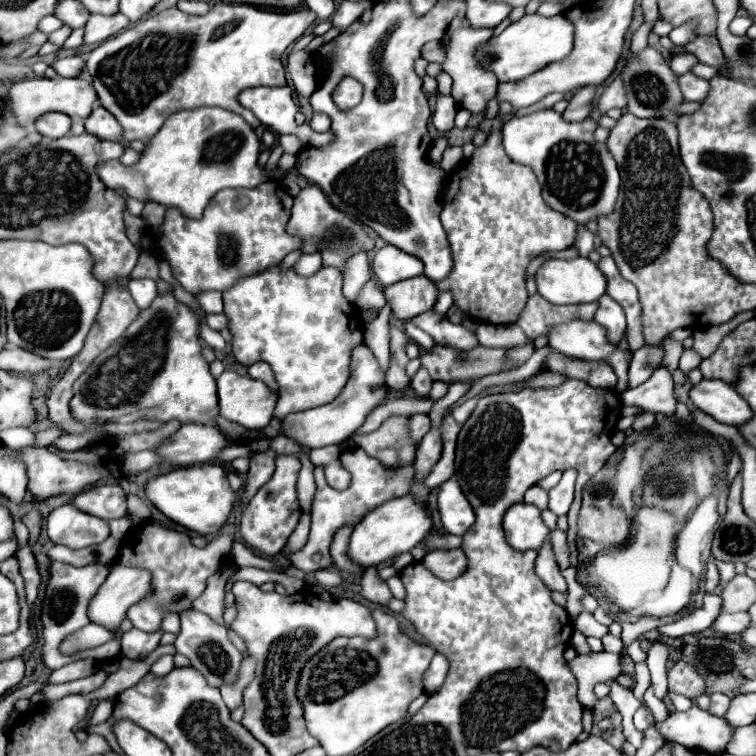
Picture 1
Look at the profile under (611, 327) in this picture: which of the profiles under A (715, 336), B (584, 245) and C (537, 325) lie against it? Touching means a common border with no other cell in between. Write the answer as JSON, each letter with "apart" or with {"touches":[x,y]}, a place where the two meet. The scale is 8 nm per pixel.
{"A":"apart","B":"apart","C":{"touches":[596,310]}}

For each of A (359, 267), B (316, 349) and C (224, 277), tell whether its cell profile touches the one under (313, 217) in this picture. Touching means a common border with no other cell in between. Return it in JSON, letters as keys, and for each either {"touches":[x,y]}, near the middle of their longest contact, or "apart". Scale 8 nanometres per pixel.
{"A":{"touches":[354,254]},"B":{"touches":[333,266]},"C":{"touches":[287,223]}}

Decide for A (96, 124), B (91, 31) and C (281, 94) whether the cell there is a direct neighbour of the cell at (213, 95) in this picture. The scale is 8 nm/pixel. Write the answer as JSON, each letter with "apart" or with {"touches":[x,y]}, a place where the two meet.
{"A":{"touches":[115,118]},"B":{"touches":[113,35]},"C":{"touches":[248,108]}}

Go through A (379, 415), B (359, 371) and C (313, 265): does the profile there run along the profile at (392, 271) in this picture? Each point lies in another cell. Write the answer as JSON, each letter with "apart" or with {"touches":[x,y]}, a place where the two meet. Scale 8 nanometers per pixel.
{"A":"apart","B":"apart","C":"apart"}

